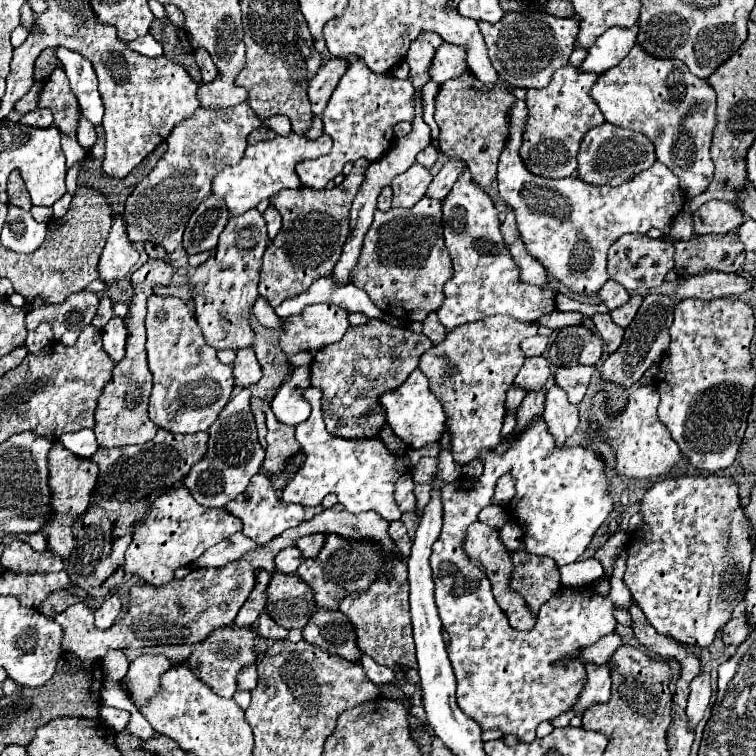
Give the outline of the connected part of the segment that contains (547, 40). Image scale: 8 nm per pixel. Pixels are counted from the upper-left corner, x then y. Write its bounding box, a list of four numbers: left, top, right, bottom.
[478,12,580,88]

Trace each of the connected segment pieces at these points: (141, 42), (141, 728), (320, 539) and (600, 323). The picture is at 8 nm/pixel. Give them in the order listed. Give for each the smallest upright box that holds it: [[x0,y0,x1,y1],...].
[[128,34,162,58],[126,710,156,740],[298,534,326,558],[592,314,624,352]]

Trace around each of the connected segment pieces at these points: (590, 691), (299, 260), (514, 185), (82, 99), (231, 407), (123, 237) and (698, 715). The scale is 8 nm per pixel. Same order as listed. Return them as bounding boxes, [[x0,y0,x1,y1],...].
[[568,664,612,716],[258,160,370,306],[498,100,686,294],[58,48,104,124],[184,388,264,508],[98,214,138,286],[688,670,710,728]]

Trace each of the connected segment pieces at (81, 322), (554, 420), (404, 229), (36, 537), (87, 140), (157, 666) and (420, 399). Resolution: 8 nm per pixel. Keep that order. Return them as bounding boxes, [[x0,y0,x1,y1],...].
[[25,290,96,344],[544,384,578,446],[350,196,452,322],[10,532,48,552],[76,116,96,150],[122,656,172,706],[378,370,446,448]]

